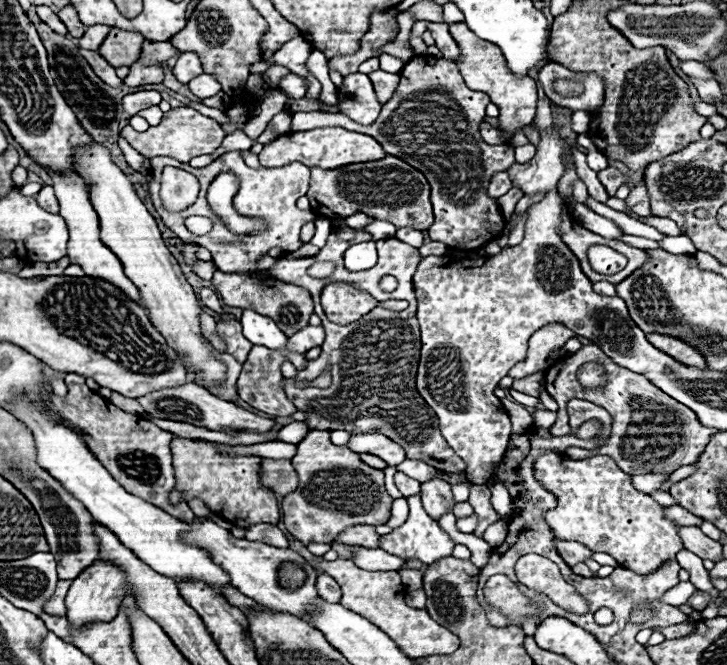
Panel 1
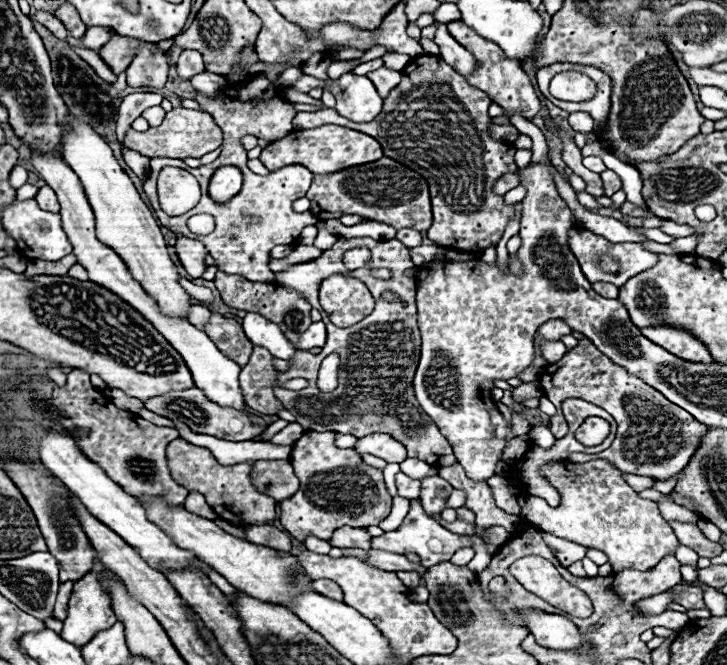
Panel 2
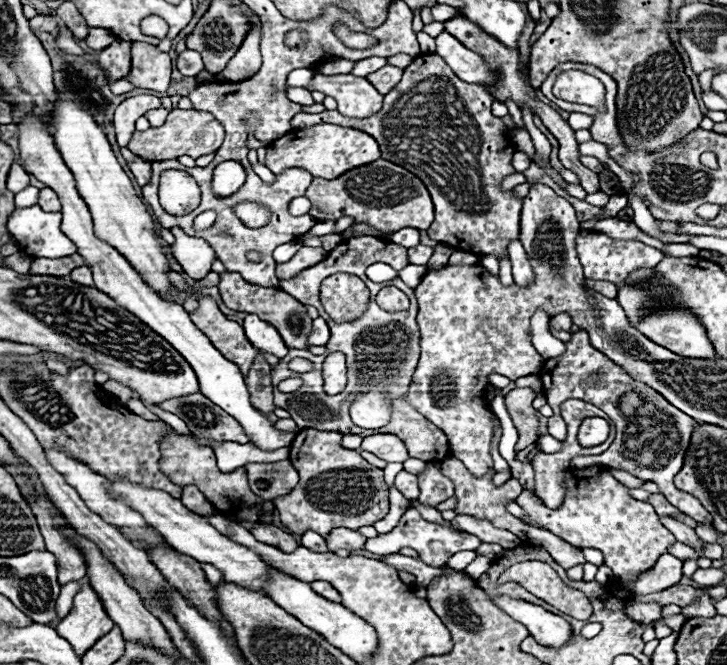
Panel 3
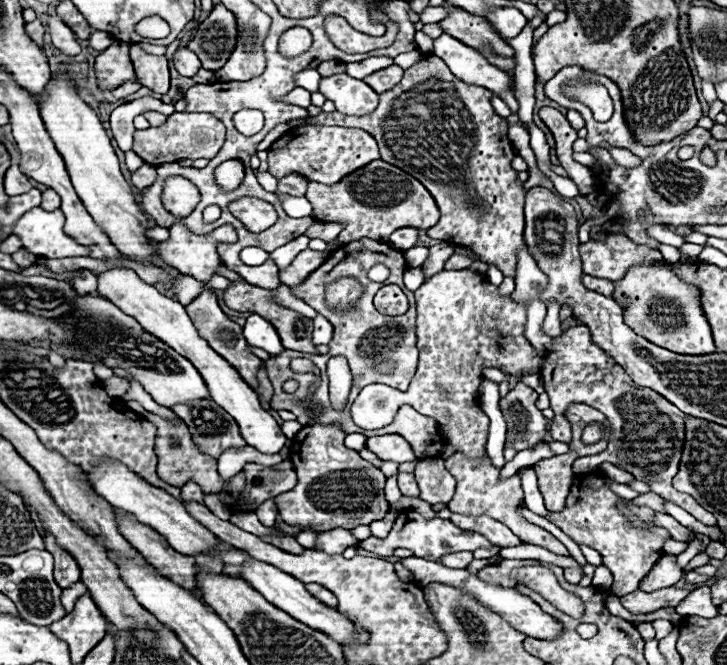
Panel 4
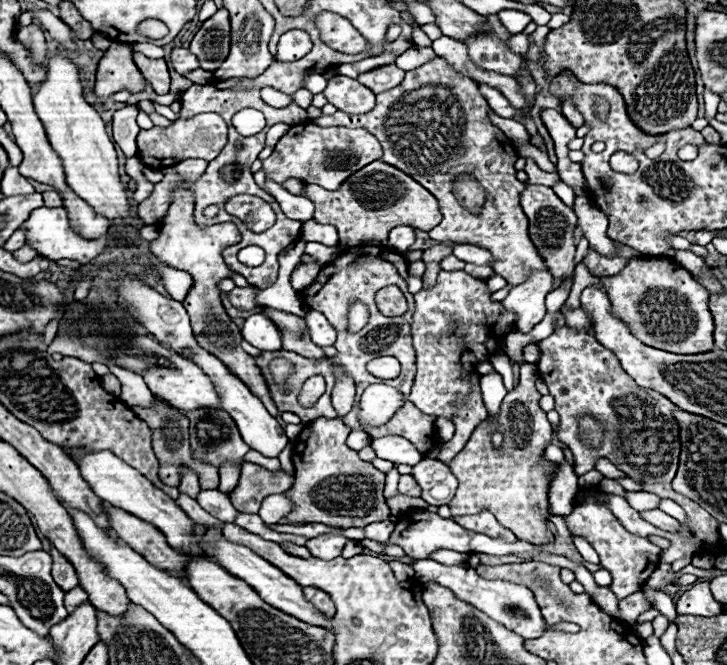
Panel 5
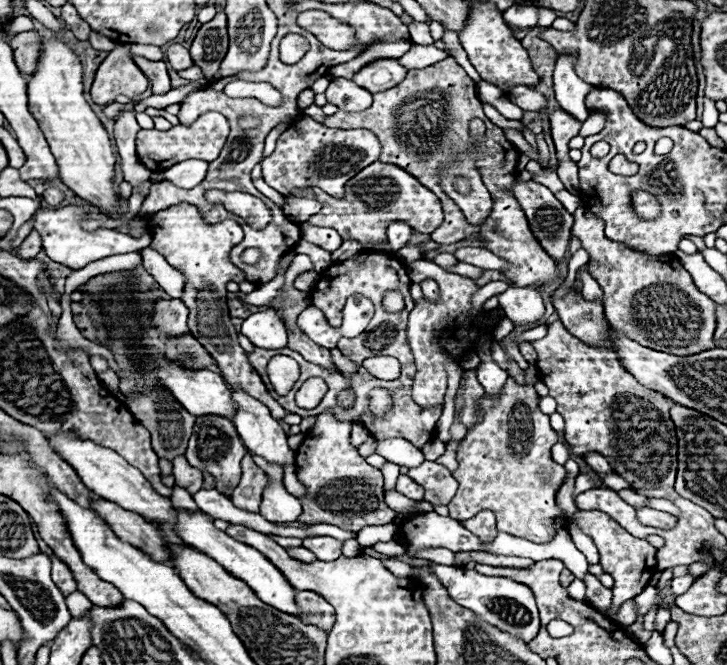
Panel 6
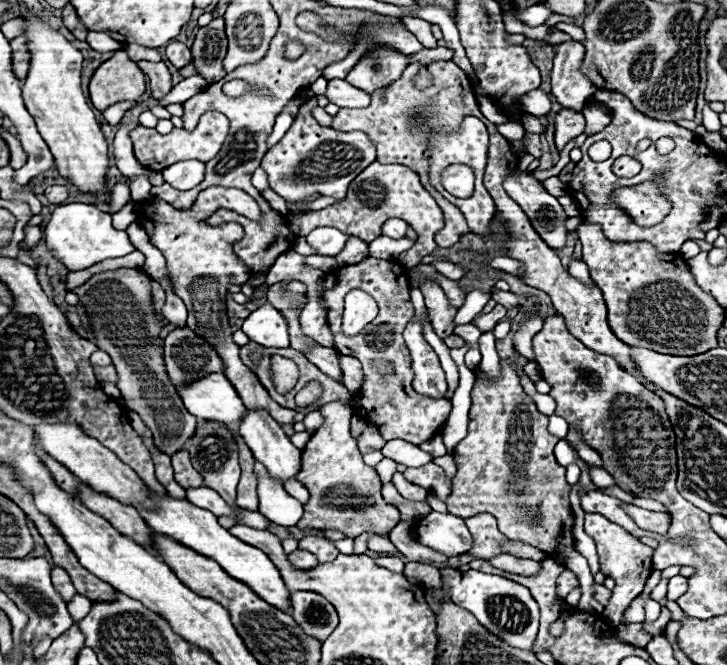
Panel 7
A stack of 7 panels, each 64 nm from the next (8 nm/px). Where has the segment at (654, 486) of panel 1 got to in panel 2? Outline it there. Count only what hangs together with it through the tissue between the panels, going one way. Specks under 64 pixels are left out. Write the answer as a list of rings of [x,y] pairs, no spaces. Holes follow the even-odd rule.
[[[624,474],[624,480],[626,480],[636,492],[646,490],[646,488],[652,488],[652,484],[656,482],[656,480],[652,480],[652,478],[644,478],[644,476],[636,476],[636,474]]]

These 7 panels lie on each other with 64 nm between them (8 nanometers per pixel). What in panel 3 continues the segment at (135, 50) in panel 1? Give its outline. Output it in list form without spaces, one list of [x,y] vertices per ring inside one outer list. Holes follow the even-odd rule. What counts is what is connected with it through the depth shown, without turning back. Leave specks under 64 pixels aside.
[[[116,38],[108,48],[98,52],[98,66],[104,70],[110,84],[128,76],[128,72],[130,72],[130,46],[132,46],[132,42]]]

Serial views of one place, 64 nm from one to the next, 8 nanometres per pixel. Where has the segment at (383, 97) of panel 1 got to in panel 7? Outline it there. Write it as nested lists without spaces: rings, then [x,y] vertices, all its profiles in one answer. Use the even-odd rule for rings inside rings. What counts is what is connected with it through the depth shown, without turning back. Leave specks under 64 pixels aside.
[[[374,48],[370,54],[358,60],[358,64],[348,72],[346,80],[356,84],[356,88],[364,88],[364,92],[374,92],[376,88],[394,82],[406,66],[408,54],[402,54],[394,48]]]

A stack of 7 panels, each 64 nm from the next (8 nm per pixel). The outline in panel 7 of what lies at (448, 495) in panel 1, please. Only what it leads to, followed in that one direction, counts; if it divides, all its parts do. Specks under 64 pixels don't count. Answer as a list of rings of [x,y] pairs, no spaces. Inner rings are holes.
[[[434,462],[424,464],[420,468],[406,468],[404,478],[410,480],[412,484],[426,488],[428,492],[436,494],[442,500],[448,498],[448,494],[450,494],[450,480],[444,476],[444,470],[440,466],[436,466]]]

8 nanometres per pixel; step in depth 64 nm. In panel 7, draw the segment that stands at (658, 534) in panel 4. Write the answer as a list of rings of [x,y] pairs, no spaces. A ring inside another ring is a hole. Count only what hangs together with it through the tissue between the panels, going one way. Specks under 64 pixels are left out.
[[[586,512],[586,516],[584,516],[584,532],[596,542],[596,550],[598,550],[598,556],[600,556],[600,570],[602,570],[602,574],[606,574],[608,578],[614,578],[616,580],[616,588],[612,590],[612,596],[610,596],[610,600],[608,600],[604,612],[602,612],[602,618],[612,628],[616,628],[622,622],[624,610],[644,590],[646,578],[652,572],[652,552],[654,550],[648,548],[646,544],[638,542],[638,538],[634,538],[632,534],[628,534],[622,526],[612,524],[610,520],[606,520],[600,514]]]

